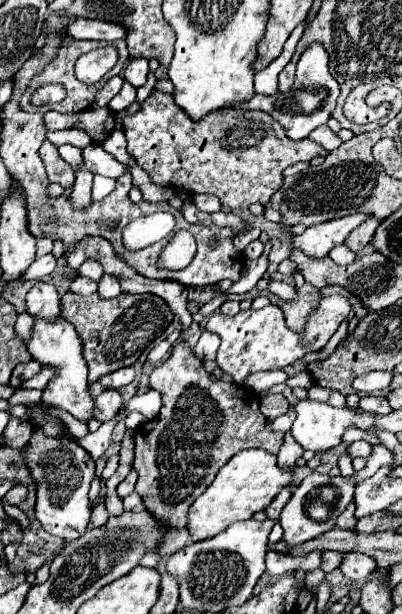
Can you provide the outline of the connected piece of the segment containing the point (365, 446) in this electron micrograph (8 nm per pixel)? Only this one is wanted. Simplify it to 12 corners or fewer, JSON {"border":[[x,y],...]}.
{"border":[[364,440],[348,447],[352,459],[368,456],[372,446]]}

